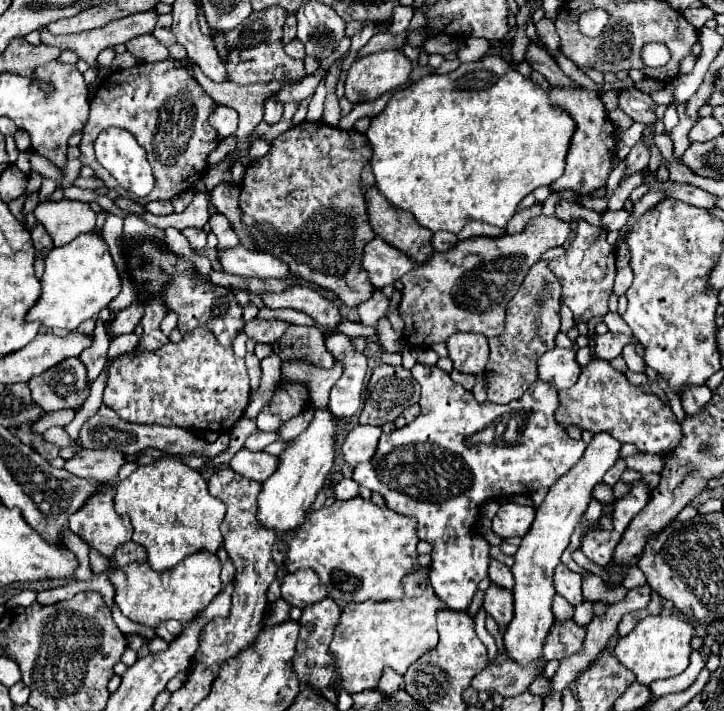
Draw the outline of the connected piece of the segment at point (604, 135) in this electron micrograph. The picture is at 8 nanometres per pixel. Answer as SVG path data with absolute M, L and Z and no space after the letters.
M575 86L575 88L551 88L549 90L549 100L567 112L577 128L571 136L571 144L567 150L565 158L565 172L555 184L551 184L551 190L575 190L579 194L587 194L591 190L597 190L603 186L609 178L611 172L611 162L615 156L615 128L603 108L599 104L599 96L595 90L587 90L585 86Z

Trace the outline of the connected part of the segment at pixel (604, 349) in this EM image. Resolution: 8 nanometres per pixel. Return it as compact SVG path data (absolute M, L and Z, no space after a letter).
M605 332L605 334L597 336L595 342L597 342L595 354L597 354L601 360L611 360L611 358L619 356L621 350L623 350L627 344L637 344L637 340L635 340L633 336L619 334L619 332Z

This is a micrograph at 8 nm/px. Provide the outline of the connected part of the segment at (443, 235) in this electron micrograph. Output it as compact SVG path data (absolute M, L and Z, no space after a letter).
M437 232L437 234L433 234L431 244L433 244L435 252L447 252L457 244L457 236L449 234L449 232Z

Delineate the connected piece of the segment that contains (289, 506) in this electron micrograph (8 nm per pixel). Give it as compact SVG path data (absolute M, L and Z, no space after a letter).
M307 404L303 412L307 410L313 410L313 420L303 434L287 442L287 448L279 454L277 470L263 482L259 494L259 522L267 528L277 530L279 534L291 532L305 520L305 510L315 502L315 496L335 462L335 436L339 426L337 418L329 408L315 408Z

